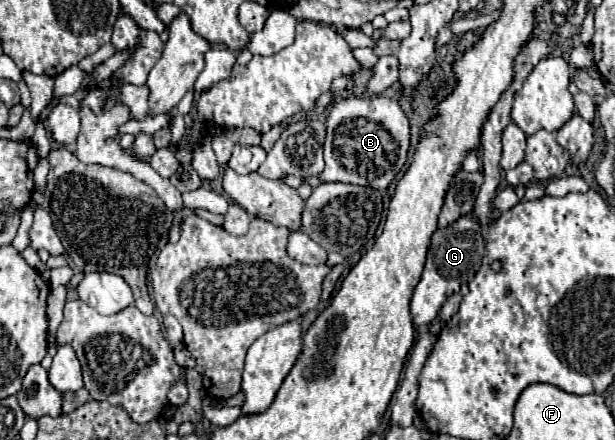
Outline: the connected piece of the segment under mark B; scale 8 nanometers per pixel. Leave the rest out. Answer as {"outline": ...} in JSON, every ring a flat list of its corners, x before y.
{"outline":[[380,94,370,96,370,98,366,96,336,98,332,108,328,110,326,126,328,126,326,142,324,142,326,168,320,174,320,182,348,182,348,184,358,184,358,186,370,186,376,190,386,190,390,182,396,178,396,174,402,170,406,162,408,144,410,144,410,126,398,102]]}

